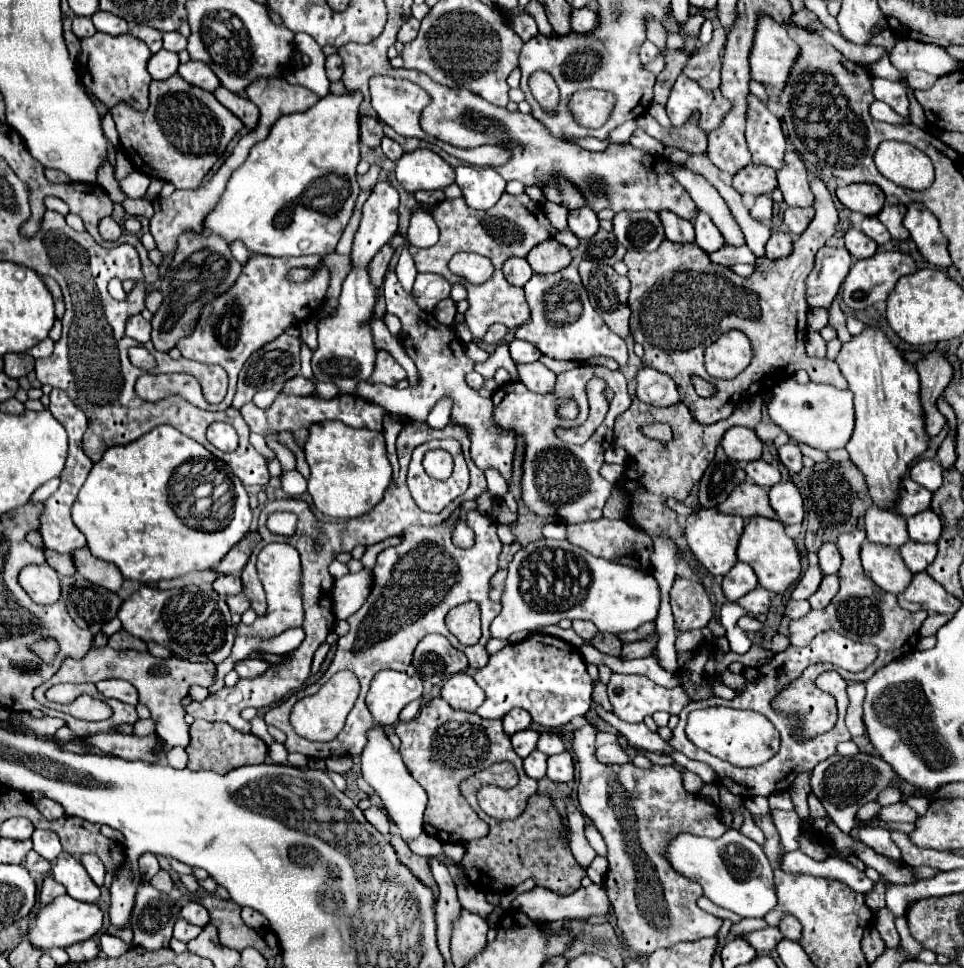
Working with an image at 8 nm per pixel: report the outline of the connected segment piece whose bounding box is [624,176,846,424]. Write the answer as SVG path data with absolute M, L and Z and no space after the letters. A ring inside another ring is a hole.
M810 176L810 188L816 198L814 200L816 216L810 222L810 226L806 228L806 232L794 240L792 254L786 260L776 260L776 262L758 258L758 268L754 270L754 274L750 278L740 278L730 268L722 268L720 264L710 262L710 258L696 244L688 244L688 242L694 242L692 222L676 216L674 212L666 212L666 210L660 212L660 216L662 216L662 224L664 224L668 240L664 240L658 246L658 250L654 250L654 252L626 252L626 256L624 256L624 262L630 268L628 280L632 284L630 298L628 298L628 308L632 312L630 332L632 332L634 342L642 344L646 350L644 366L662 368L664 372L670 372L670 376L674 376L674 380L678 380L678 388L682 388L682 402L688 406L694 420L698 420L700 424L714 424L718 420L728 418L744 396L754 396L754 394L766 392L766 390L774 388L776 384L780 384L782 380L790 378L798 370L806 370L812 382L832 384L842 390L846 388L846 380L838 372L836 362L830 362L826 358L822 358L822 360L812 358L806 354L806 332L808 332L806 330L806 314L808 314L806 278L814 268L816 252L834 236L836 224L838 224L838 210L834 206L832 194L828 192L826 184L820 178ZM728 330L738 330L742 334L748 334L750 342L754 344L752 346L754 356L752 356L750 366L738 378L720 380L720 378L712 378L706 372L704 348L706 348L706 344L714 344ZM692 376L700 376L700 378L716 384L718 392L710 398L700 398L692 386Z

